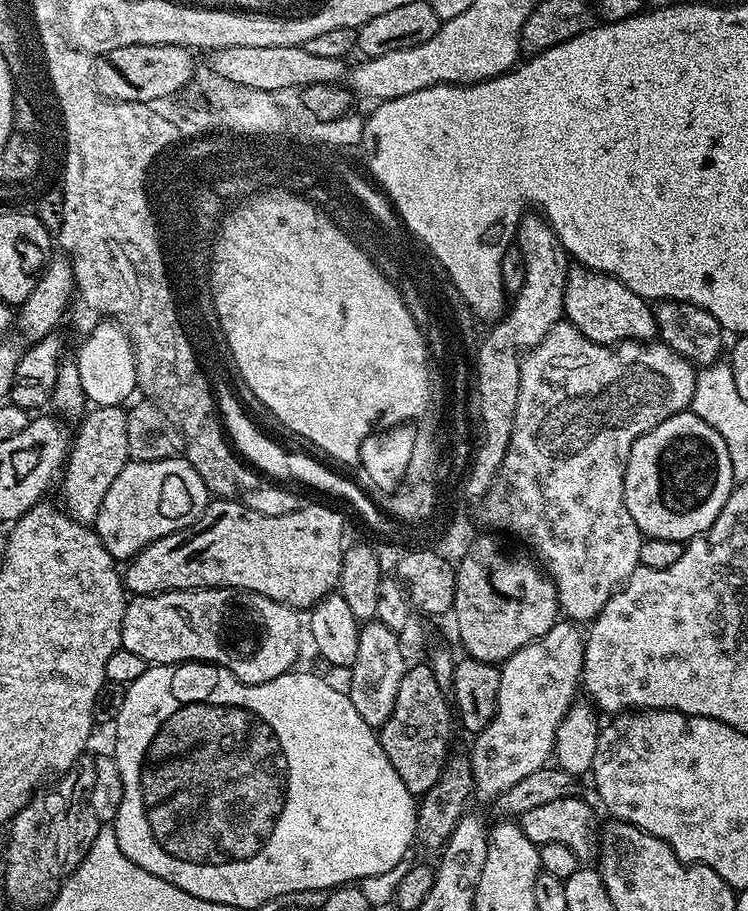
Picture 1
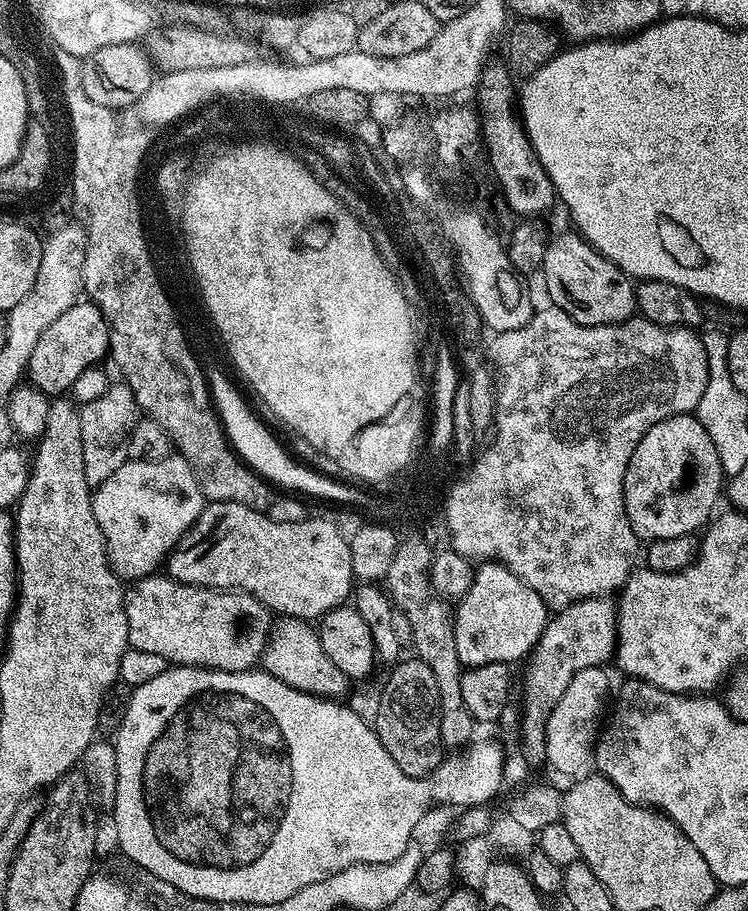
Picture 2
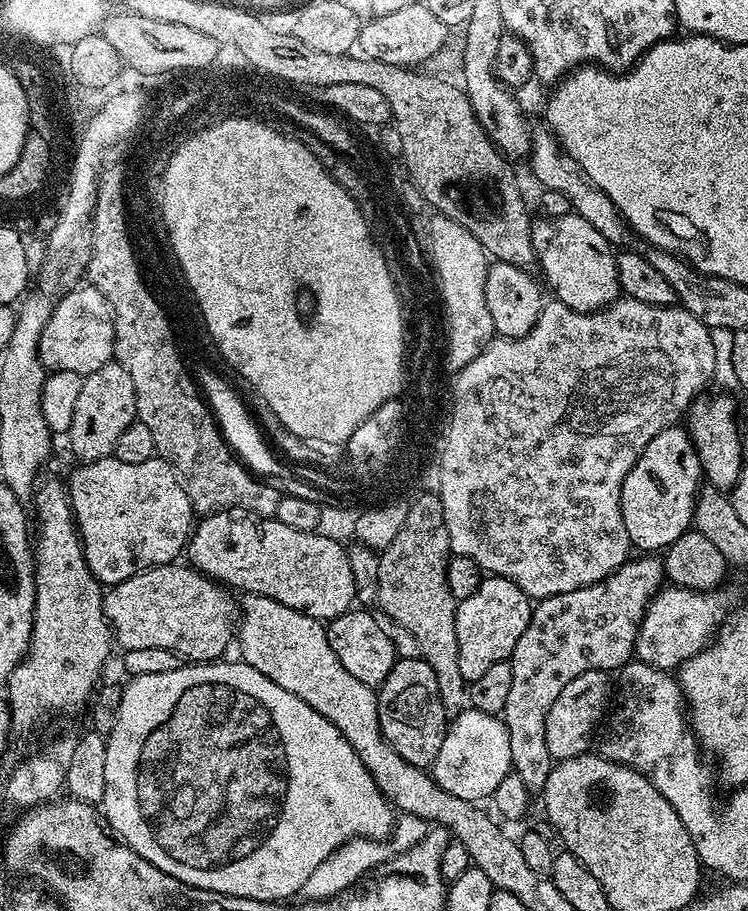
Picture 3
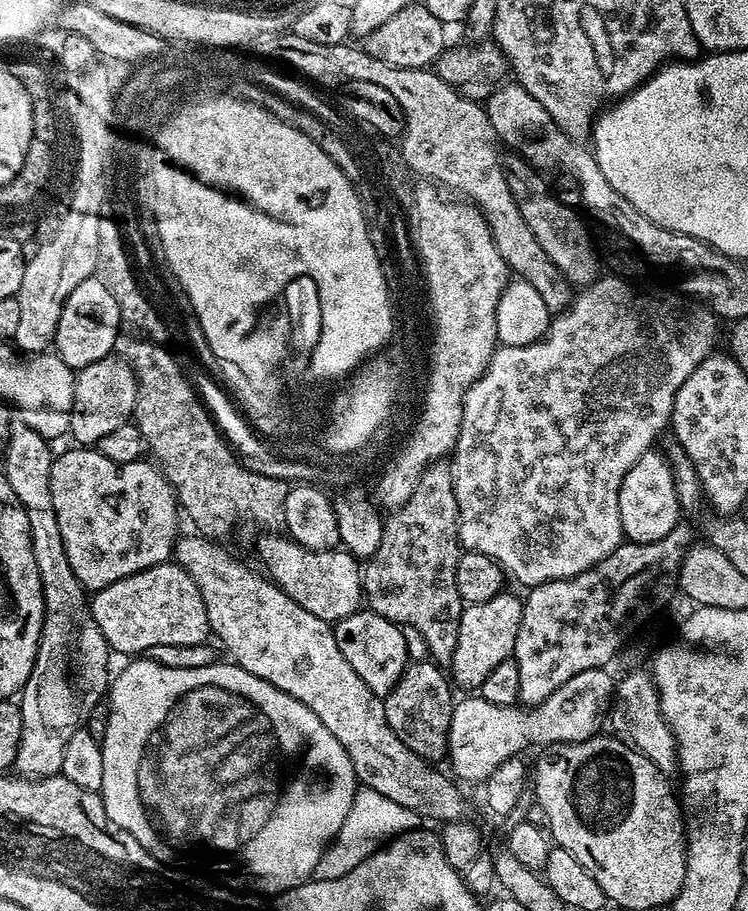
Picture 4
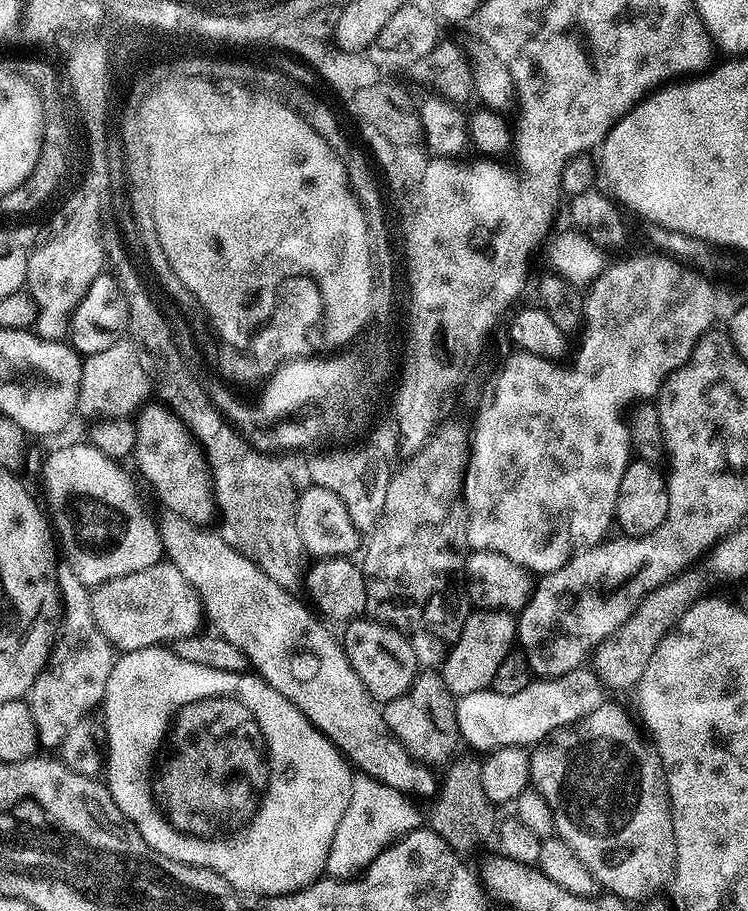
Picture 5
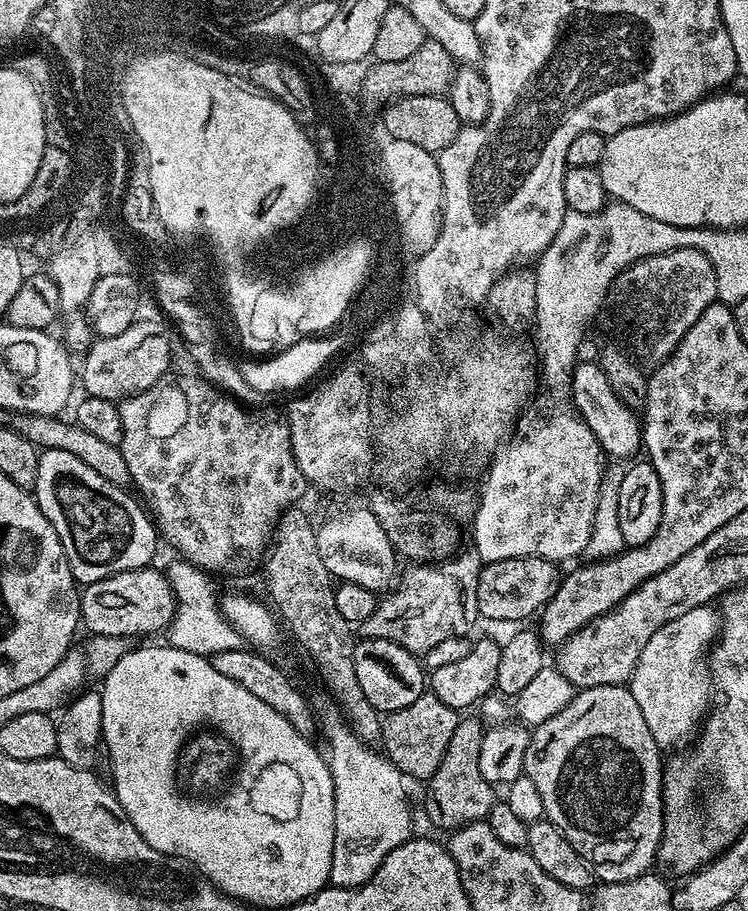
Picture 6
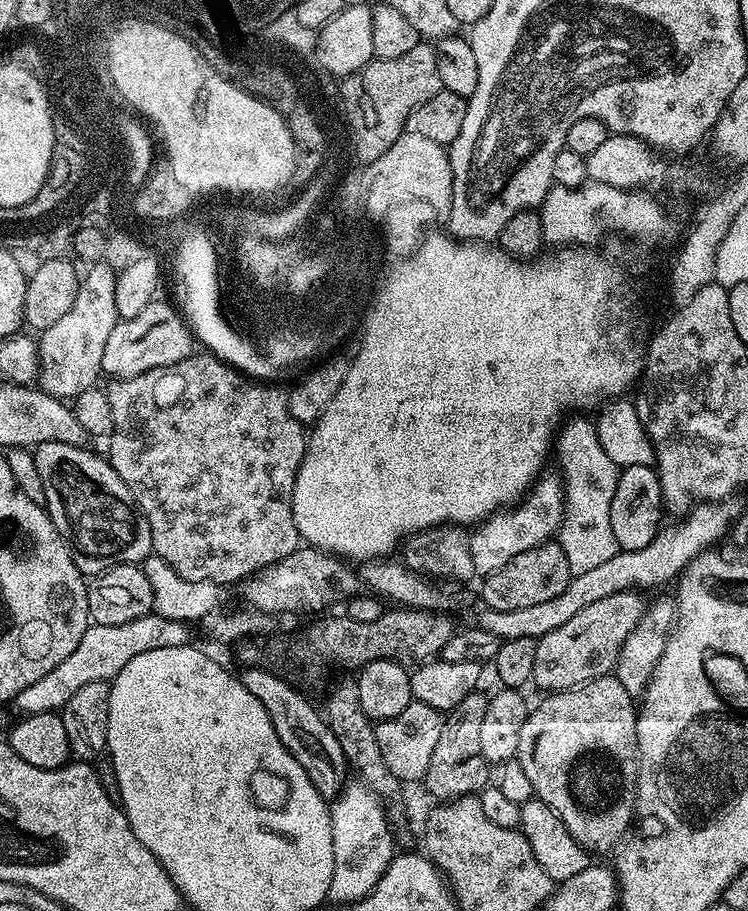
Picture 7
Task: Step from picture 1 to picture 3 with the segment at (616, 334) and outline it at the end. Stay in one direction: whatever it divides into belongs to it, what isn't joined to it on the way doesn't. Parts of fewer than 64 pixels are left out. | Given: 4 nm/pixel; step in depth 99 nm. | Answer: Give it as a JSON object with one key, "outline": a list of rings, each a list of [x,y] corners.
{"outline":[[[575,214],[548,216],[531,221],[533,250],[538,268],[544,271],[543,283],[552,287],[552,296],[576,312],[597,312],[621,295],[618,282],[618,256],[586,218]]]}

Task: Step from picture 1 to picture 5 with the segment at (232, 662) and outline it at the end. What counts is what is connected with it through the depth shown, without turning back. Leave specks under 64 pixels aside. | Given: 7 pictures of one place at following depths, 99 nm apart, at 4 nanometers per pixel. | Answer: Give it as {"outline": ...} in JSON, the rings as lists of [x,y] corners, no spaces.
{"outline":[[[167,562],[146,566],[146,570],[134,570],[134,574],[122,574],[118,578],[107,580],[105,584],[95,585],[91,589],[91,594],[92,613],[94,622],[98,622],[98,630],[102,630],[102,634],[106,634],[113,649],[121,653],[164,646],[169,642],[194,635],[201,629],[200,595],[193,590],[190,582],[186,582],[182,570],[178,570],[178,566]]]}

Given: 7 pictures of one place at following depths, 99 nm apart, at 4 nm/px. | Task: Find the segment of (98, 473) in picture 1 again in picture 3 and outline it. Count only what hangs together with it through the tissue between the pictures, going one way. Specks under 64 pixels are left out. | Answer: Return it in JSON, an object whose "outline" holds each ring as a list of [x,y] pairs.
{"outline":[[[118,363],[102,366],[102,370],[94,370],[83,377],[81,394],[74,405],[73,420],[66,433],[72,439],[72,452],[80,462],[101,460],[103,456],[111,456],[116,451],[118,434],[126,430],[136,419],[136,399],[134,398],[134,382],[130,382],[130,374],[122,370]]]}

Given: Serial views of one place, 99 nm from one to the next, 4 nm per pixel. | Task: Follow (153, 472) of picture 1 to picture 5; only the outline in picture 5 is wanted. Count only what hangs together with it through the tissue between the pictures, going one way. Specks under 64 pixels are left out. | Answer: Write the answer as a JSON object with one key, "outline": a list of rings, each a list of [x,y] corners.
{"outline":[[[81,442],[81,444],[68,444],[65,448],[56,448],[44,460],[44,496],[48,499],[48,508],[46,504],[46,512],[50,517],[51,527],[54,529],[55,539],[58,541],[58,548],[64,551],[66,559],[66,567],[74,570],[74,574],[78,574],[78,582],[89,586],[105,584],[107,580],[118,578],[122,574],[134,574],[134,570],[146,570],[146,566],[154,566],[161,563],[162,549],[160,547],[160,535],[156,529],[155,519],[146,509],[140,505],[140,500],[136,497],[136,490],[132,486],[131,480],[127,474],[123,472],[121,465],[115,460],[106,458],[106,454],[102,454],[102,450],[98,450],[93,444]]]}

